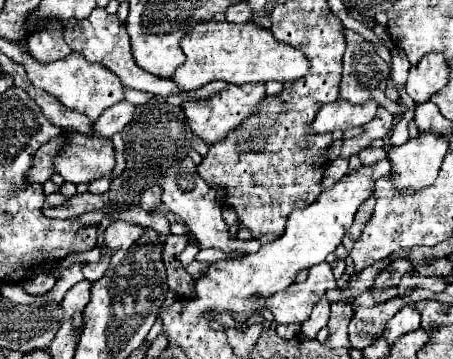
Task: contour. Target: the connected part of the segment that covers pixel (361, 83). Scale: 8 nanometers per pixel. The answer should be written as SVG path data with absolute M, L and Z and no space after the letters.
M348 30L346 38L348 38L348 42L346 42L348 46L344 52L344 72L342 72L342 84L340 84L340 98L348 100L352 104L364 104L368 100L374 100L374 102L378 102L378 106L384 106L392 114L402 116L406 112L406 108L402 108L396 102L390 102L386 96L386 82L388 82L388 74L390 74L388 64L380 56L376 56L374 46L368 40L364 40L360 34Z

